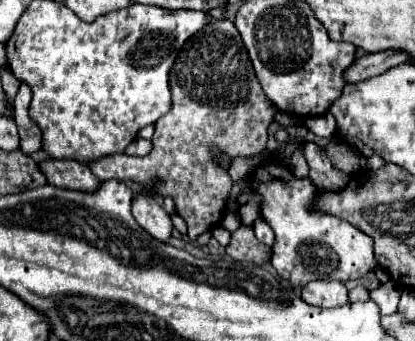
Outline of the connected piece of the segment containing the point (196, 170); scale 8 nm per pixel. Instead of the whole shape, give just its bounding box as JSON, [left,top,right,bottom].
[91,20,277,240]

